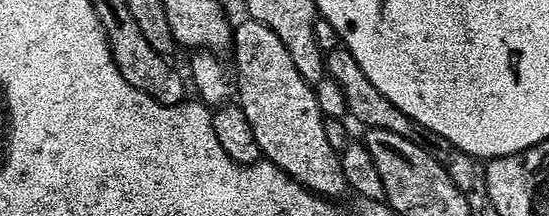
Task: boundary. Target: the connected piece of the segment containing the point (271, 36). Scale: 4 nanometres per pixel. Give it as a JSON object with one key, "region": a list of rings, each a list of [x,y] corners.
{"region":[[[250,20],[240,22],[233,30],[233,51],[235,50],[235,70],[233,66],[233,86],[237,91],[237,104],[253,128],[253,137],[257,139],[260,155],[277,168],[281,168],[295,182],[300,182],[312,194],[320,198],[336,200],[348,193],[347,181],[341,172],[340,151],[335,150],[325,140],[324,116],[317,104],[317,96],[312,83],[307,82],[293,65],[289,57],[289,48],[277,40],[277,32],[265,28],[265,24]]]}

